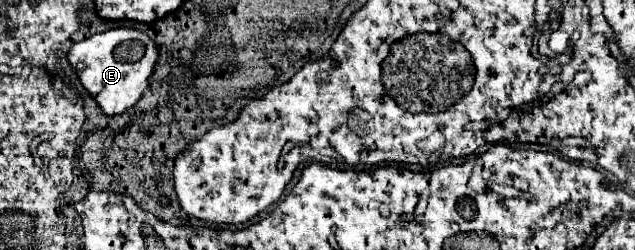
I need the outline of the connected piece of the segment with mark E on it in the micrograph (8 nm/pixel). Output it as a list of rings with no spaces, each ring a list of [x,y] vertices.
[[[112,28],[102,34],[94,34],[76,42],[68,52],[68,60],[76,68],[80,82],[108,116],[126,112],[142,98],[154,74],[158,56],[158,44],[146,32],[134,28]]]

